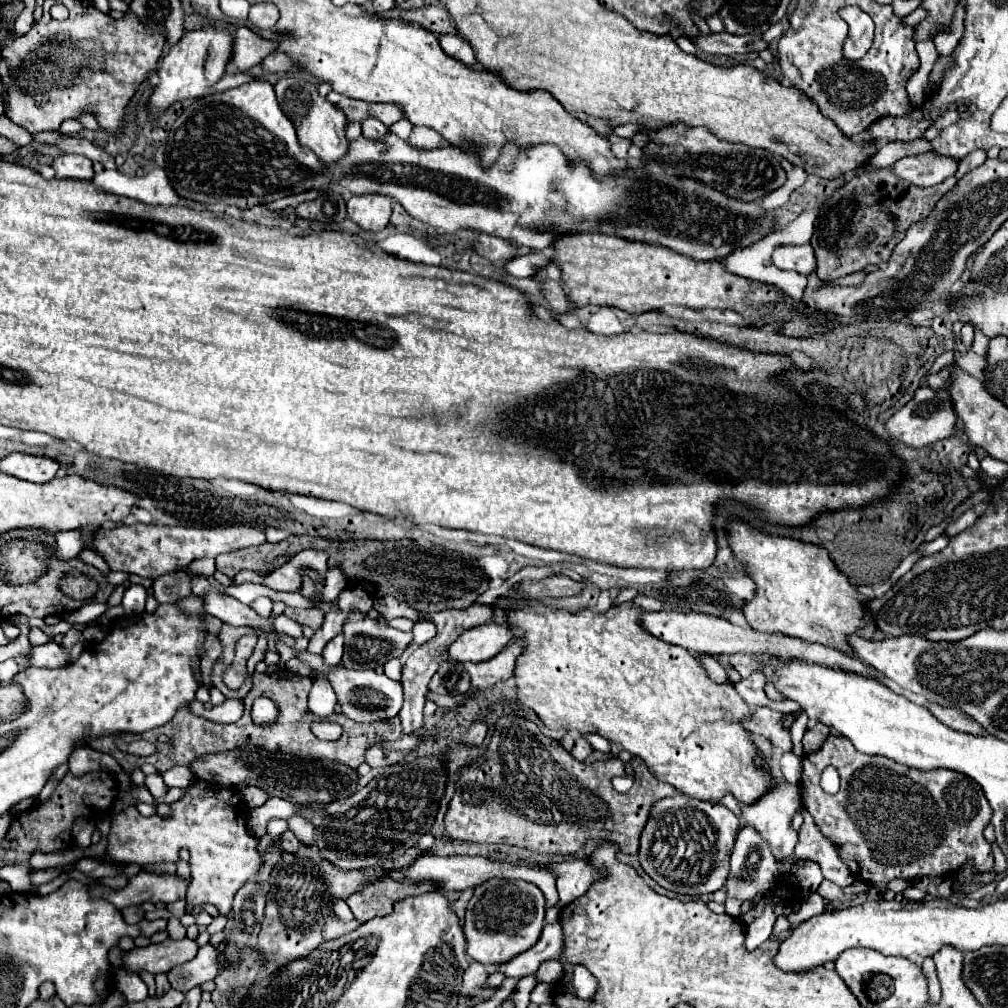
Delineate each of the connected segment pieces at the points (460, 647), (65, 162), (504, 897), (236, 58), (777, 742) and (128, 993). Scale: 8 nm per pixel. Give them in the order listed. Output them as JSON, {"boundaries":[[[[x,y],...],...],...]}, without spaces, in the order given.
{"boundaries":[[[[489,622],[461,634],[451,644],[449,658],[457,662],[483,662],[497,656],[513,638],[509,626]]],[[[63,154],[53,162],[57,178],[79,178],[91,180],[93,178],[93,162],[79,154]]],[[[491,878],[475,888],[465,914],[467,954],[487,966],[503,964],[529,950],[541,936],[545,920],[545,898],[539,888],[521,880]]],[[[237,28],[237,36],[233,42],[233,58],[231,66],[245,72],[253,66],[261,64],[261,60],[277,50],[277,40],[267,40],[255,34],[249,28]]],[[[757,708],[757,712],[753,714],[751,720],[743,720],[745,728],[755,734],[755,736],[763,736],[767,738],[773,746],[781,748],[783,752],[791,752],[793,742],[791,742],[791,734],[789,728],[783,726],[783,714],[771,710],[771,708]]],[[[124,969],[117,972],[117,989],[125,994],[127,1002],[141,1002],[147,998],[147,986],[140,976]]]]}

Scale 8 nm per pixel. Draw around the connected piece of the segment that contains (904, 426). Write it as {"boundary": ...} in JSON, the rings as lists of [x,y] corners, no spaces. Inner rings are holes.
{"boundary":[[[947,384],[939,390],[933,390],[929,386],[921,386],[917,388],[913,400],[909,404],[905,404],[905,408],[901,408],[895,416],[889,418],[887,422],[887,430],[889,436],[911,446],[911,448],[923,448],[927,444],[933,444],[937,440],[949,438],[953,434],[957,434],[957,414],[953,408],[953,400],[949,396]]]}

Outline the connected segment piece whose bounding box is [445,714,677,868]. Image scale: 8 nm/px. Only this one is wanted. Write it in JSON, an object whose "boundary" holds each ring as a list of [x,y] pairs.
{"boundary":[[[515,714],[505,716],[495,724],[495,732],[487,746],[485,758],[481,758],[477,764],[469,764],[469,768],[463,768],[461,780],[445,816],[447,834],[457,840],[521,846],[539,854],[577,854],[585,848],[587,840],[611,842],[619,848],[619,860],[637,868],[639,836],[645,820],[649,818],[651,804],[675,794],[677,790],[671,784],[659,782],[641,758],[633,757],[630,763],[635,771],[634,784],[629,792],[619,794],[611,786],[611,778],[617,776],[617,770],[621,766],[617,758],[583,764],[575,760],[569,752],[565,752],[559,742],[543,736],[537,724],[533,724],[531,720]]]}

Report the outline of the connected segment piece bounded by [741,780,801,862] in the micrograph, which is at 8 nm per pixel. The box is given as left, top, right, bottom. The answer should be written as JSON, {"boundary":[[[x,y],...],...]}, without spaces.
{"boundary":[[[775,780],[775,786],[755,804],[749,806],[741,806],[743,810],[743,820],[753,826],[763,840],[767,840],[773,856],[777,862],[783,862],[787,858],[793,856],[793,848],[797,844],[797,832],[791,828],[791,820],[797,812],[797,808],[801,806],[801,792],[799,786],[795,784],[787,784],[785,780]]]}

